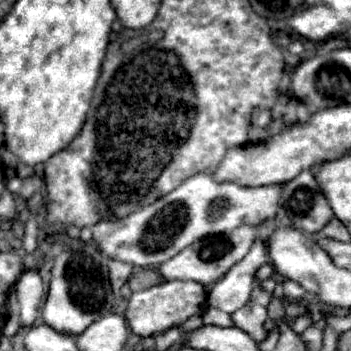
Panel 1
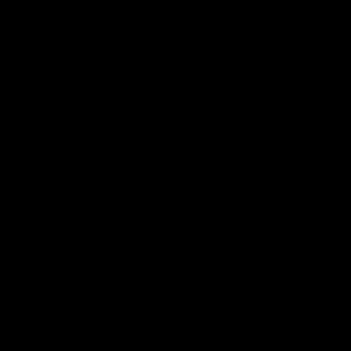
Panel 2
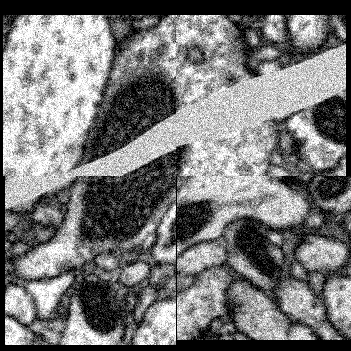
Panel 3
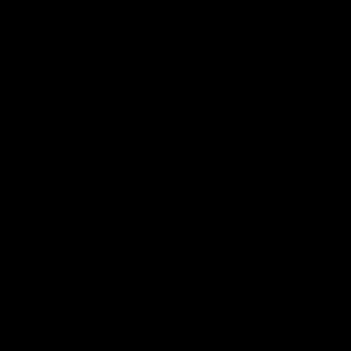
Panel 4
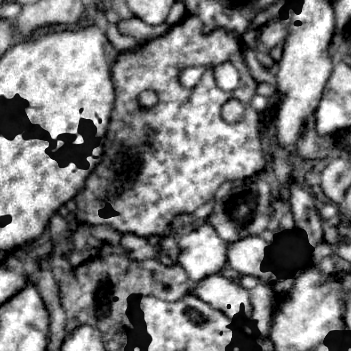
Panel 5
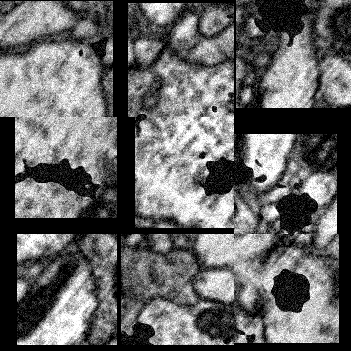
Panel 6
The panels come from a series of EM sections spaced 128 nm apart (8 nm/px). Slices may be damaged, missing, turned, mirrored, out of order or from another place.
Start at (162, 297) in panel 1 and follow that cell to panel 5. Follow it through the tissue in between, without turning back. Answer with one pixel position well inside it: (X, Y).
(190, 338)

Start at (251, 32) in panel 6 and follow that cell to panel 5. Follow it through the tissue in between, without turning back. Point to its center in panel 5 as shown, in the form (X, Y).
(272, 35)

